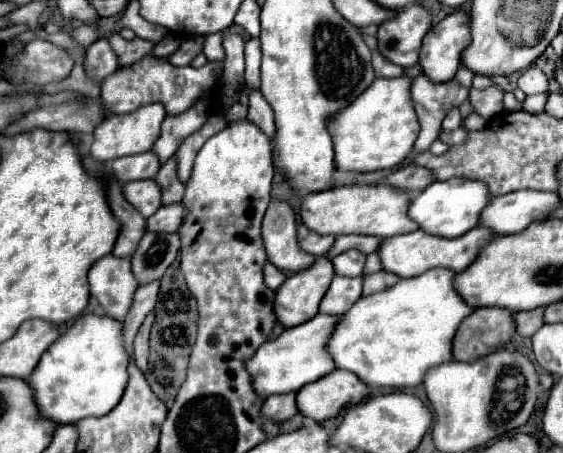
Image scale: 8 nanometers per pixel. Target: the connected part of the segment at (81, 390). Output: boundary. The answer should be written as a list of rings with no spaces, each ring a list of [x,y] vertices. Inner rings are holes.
[[[81,315],[65,333],[43,353],[37,369],[29,377],[29,381],[35,387],[35,399],[39,405],[39,413],[45,419],[53,419],[61,425],[65,423],[77,423],[85,417],[99,417],[107,415],[121,399],[125,391],[125,383],[129,379],[127,373],[129,355],[123,347],[121,339],[121,321],[111,319],[109,315]]]

